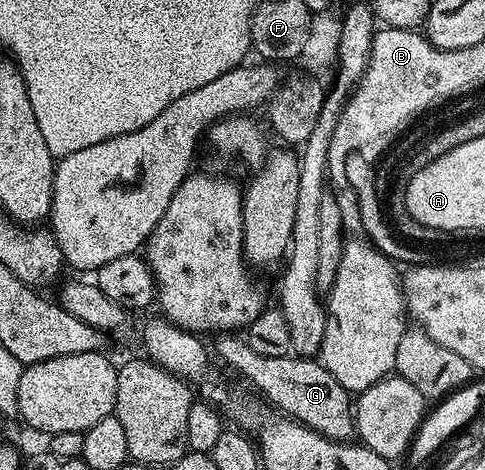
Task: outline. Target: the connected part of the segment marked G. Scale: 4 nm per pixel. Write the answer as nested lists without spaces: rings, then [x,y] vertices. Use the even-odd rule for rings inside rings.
[[[234,332],[219,333],[217,338],[219,356],[232,369],[243,374],[255,386],[253,389],[275,410],[285,414],[287,418],[303,422],[308,428],[312,428],[317,434],[324,435],[325,438],[332,439],[333,442],[344,442],[355,437],[351,391],[346,390],[344,384],[340,384],[340,380],[336,380],[336,376],[332,376],[332,372],[328,372],[328,368],[322,366],[321,361],[297,356],[260,356],[260,352],[253,350],[252,344],[248,344],[245,337]]]

